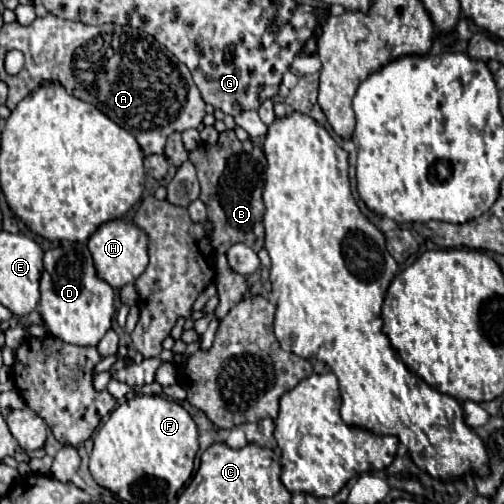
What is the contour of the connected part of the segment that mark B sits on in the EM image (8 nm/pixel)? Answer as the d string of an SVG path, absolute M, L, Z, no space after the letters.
M223 131L215 145L201 143L195 151L187 151L181 141L181 133L171 133L165 145L165 157L175 169L185 161L191 161L197 169L201 183L201 201L207 207L207 221L211 223L209 241L217 253L225 253L235 243L249 245L255 253L263 249L265 229L263 229L263 183L267 159L263 149L253 141L239 141L233 131Z

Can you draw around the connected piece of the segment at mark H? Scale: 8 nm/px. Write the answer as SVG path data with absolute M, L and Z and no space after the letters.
M111 219L103 223L89 239L89 251L97 265L99 277L105 279L115 289L119 289L121 285L133 283L145 271L147 249L149 249L147 233L141 227L137 227L133 221L127 221L127 219Z

